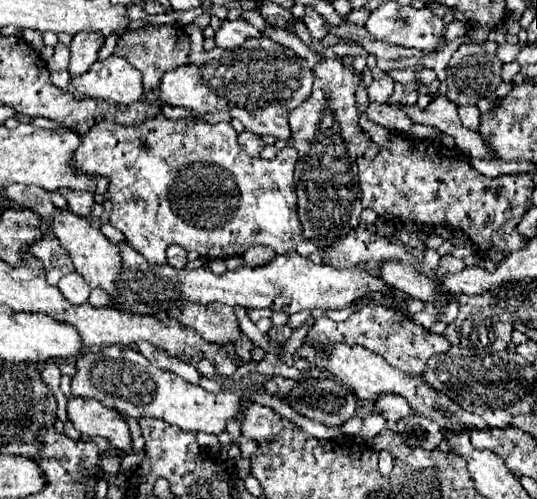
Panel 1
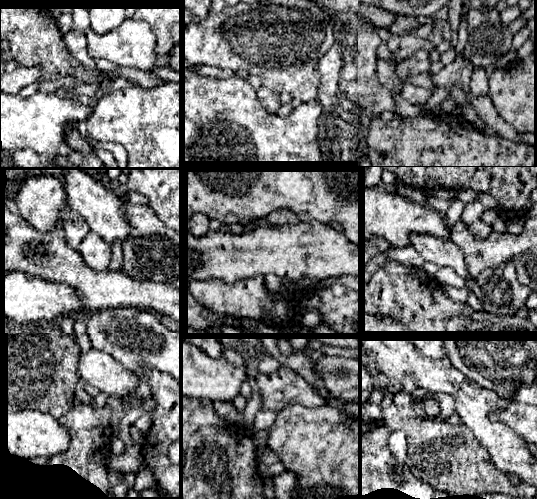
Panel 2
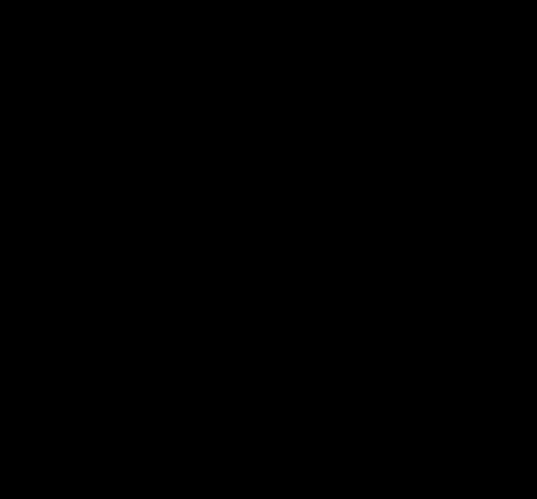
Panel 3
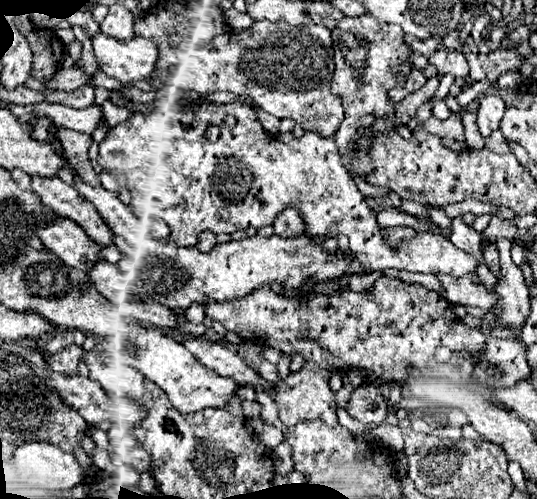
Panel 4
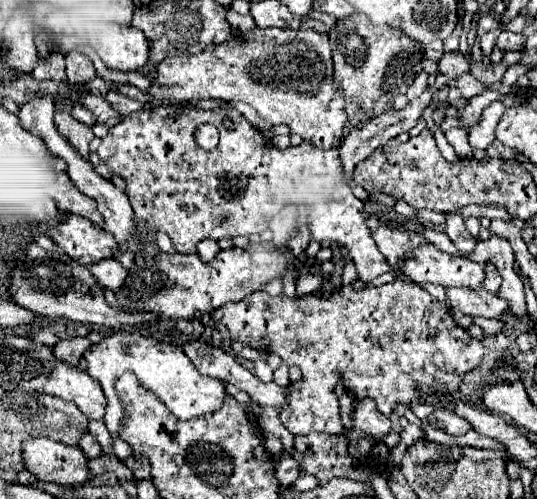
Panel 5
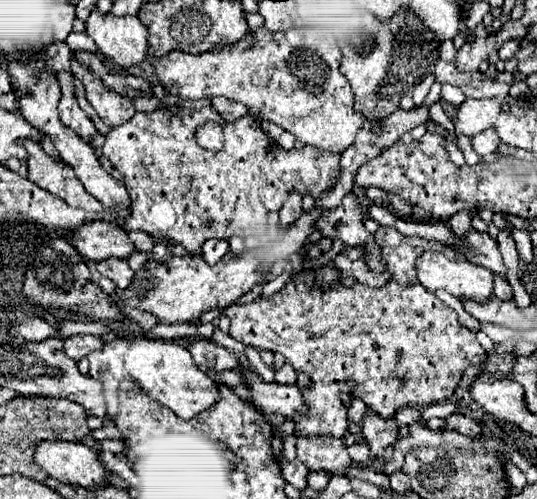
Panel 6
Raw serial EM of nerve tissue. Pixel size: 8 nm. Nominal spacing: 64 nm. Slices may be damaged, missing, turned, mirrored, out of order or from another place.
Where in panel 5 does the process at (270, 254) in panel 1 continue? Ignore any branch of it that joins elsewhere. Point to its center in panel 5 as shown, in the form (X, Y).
(284, 224)

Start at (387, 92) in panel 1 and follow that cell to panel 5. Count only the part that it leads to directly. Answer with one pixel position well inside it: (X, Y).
(452, 64)

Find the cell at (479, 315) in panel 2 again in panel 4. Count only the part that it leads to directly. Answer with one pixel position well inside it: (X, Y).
(503, 362)

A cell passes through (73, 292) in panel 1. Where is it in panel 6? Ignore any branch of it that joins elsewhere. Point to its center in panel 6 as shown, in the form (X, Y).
(118, 269)

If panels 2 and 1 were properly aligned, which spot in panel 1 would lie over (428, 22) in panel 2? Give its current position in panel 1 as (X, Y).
(415, 57)

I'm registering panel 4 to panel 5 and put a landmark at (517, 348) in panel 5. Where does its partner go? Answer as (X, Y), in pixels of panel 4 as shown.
(518, 342)

